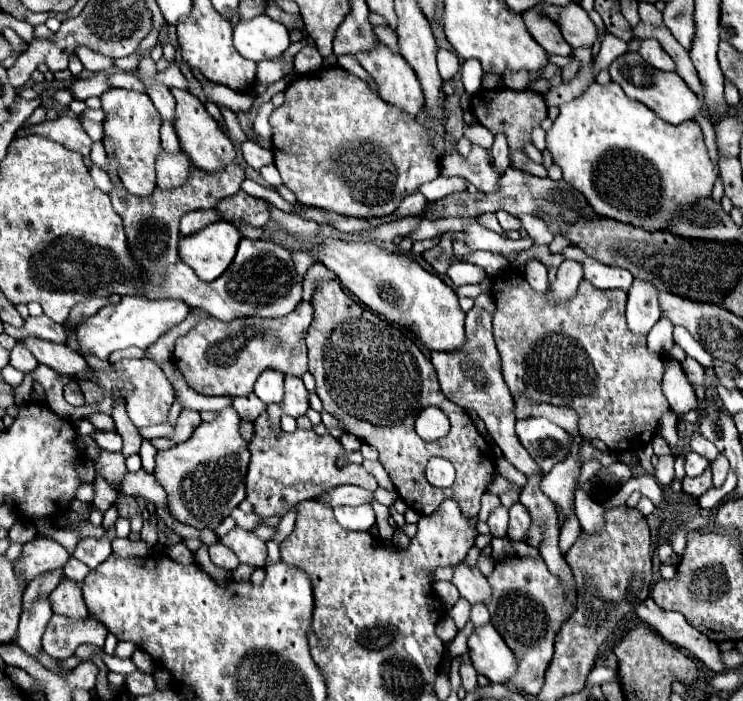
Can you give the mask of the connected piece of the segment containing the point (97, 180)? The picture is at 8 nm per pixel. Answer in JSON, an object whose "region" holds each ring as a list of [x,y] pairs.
{"region":[[[92,166],[92,170],[90,170],[90,176],[92,176],[94,184],[96,184],[96,186],[98,186],[102,192],[110,192],[110,190],[112,190],[112,182],[110,182],[108,174],[106,174],[104,170],[100,170],[98,166]]]}

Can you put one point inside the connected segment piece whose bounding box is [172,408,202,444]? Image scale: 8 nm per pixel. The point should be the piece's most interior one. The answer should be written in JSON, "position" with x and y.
{"position":[188,420]}

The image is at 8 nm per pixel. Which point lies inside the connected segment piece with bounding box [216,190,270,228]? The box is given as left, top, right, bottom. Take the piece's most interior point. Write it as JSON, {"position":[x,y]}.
{"position":[241,206]}

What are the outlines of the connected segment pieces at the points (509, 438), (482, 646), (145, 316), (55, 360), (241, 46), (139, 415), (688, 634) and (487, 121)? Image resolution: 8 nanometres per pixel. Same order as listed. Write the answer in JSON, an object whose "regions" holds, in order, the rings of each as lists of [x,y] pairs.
{"regions":[[[[474,306],[468,312],[468,324],[466,324],[466,344],[456,352],[432,352],[430,360],[434,364],[434,370],[438,374],[440,390],[448,400],[462,408],[472,408],[478,412],[478,416],[486,422],[486,430],[492,436],[492,440],[500,446],[504,452],[504,458],[522,474],[534,476],[542,474],[542,468],[528,456],[524,446],[516,440],[514,432],[514,412],[512,412],[512,394],[508,392],[508,386],[502,378],[500,368],[500,356],[494,346],[492,338],[492,314],[480,306]]],[[[492,624],[476,628],[468,638],[468,654],[478,674],[484,674],[492,684],[506,684],[518,668],[514,652],[500,640]]],[[[122,296],[118,304],[108,304],[100,308],[94,316],[82,318],[80,322],[66,322],[66,334],[74,334],[78,342],[78,352],[86,356],[96,356],[100,360],[108,360],[114,350],[124,350],[130,346],[138,346],[146,350],[152,346],[164,332],[180,324],[190,308],[182,300],[146,300],[140,296]]],[[[26,336],[22,340],[26,350],[32,352],[32,356],[38,360],[38,364],[50,366],[52,370],[68,376],[82,376],[86,370],[86,360],[70,350],[66,344],[52,344],[48,340],[36,338],[36,336]]],[[[260,14],[252,20],[238,22],[234,28],[234,46],[244,58],[254,62],[276,58],[290,46],[288,28]]],[[[148,358],[142,360],[120,360],[116,362],[116,368],[132,382],[134,390],[130,392],[130,396],[126,398],[126,412],[132,420],[134,426],[142,428],[142,426],[150,426],[150,424],[162,424],[168,418],[168,410],[174,402],[174,388],[168,382],[166,374],[160,370],[158,364],[154,364]]],[[[650,598],[640,602],[634,608],[634,612],[638,614],[640,620],[644,620],[654,630],[658,630],[662,638],[666,638],[668,642],[672,642],[680,648],[686,648],[690,654],[694,654],[698,660],[702,660],[712,672],[726,670],[722,664],[722,658],[720,658],[718,644],[712,642],[706,634],[688,626],[688,622],[684,620],[684,616],[680,612],[666,612],[660,606],[656,606],[656,602],[652,602]]],[[[496,88],[496,90],[478,90],[472,100],[470,100],[470,112],[476,118],[476,122],[480,122],[484,128],[488,128],[492,134],[506,134],[508,146],[512,150],[524,150],[524,144],[530,142],[530,134],[536,126],[540,126],[540,122],[546,118],[546,102],[540,94],[536,92],[528,92],[528,90],[508,90],[508,88]]]]}

